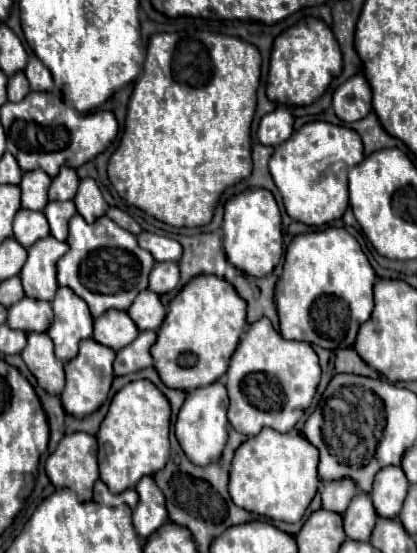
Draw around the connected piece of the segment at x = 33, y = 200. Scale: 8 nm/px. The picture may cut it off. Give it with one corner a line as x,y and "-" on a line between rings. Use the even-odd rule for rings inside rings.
40,168
24,172
22,182
20,182
22,208
44,210
44,206
48,204
48,184
50,182
52,182
52,178

